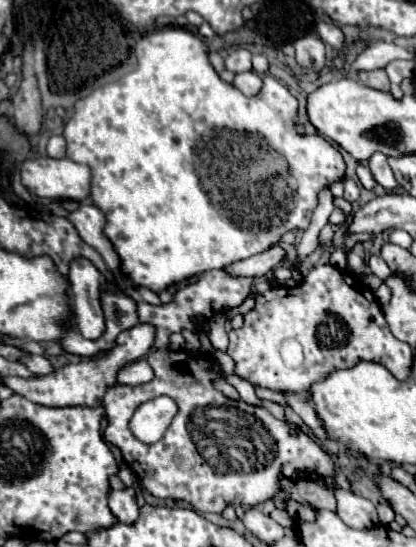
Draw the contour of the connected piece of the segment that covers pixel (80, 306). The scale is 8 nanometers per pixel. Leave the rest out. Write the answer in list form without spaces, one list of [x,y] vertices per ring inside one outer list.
[[[71,260],[69,264],[69,282],[73,294],[73,306],[77,314],[79,332],[85,338],[99,338],[105,330],[103,310],[99,304],[99,286],[101,272],[89,260]]]

